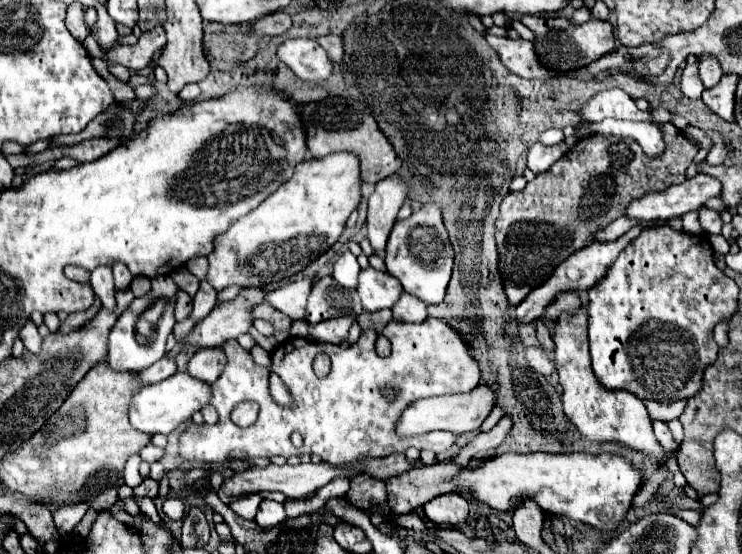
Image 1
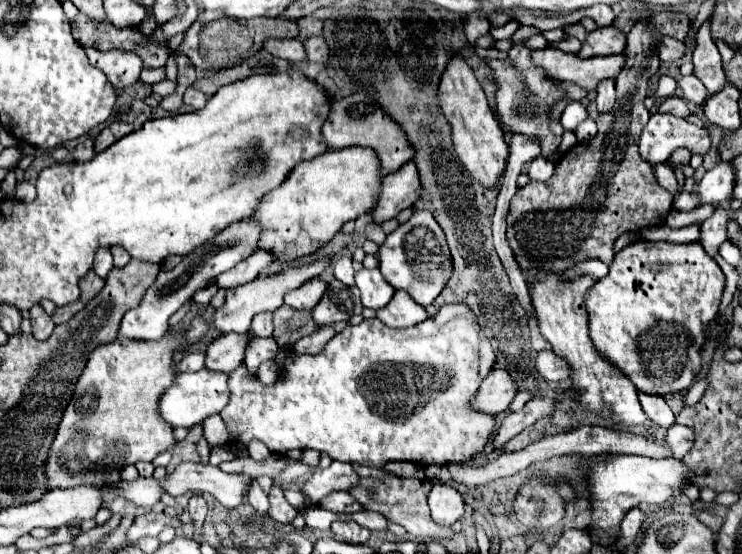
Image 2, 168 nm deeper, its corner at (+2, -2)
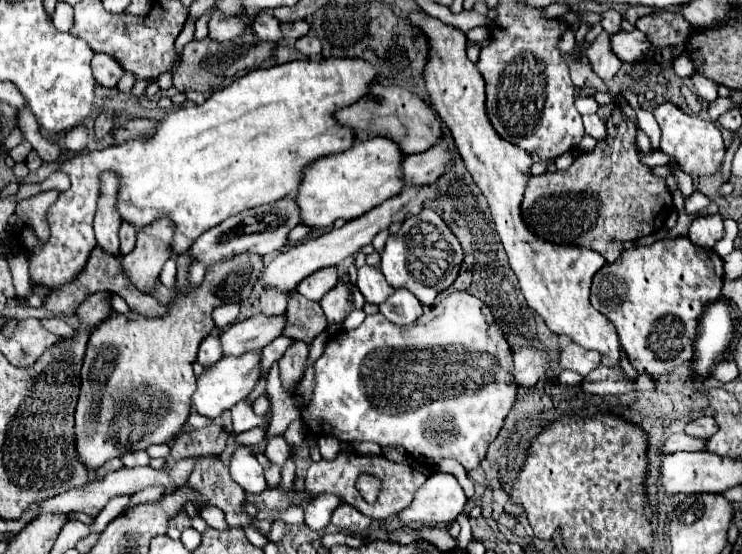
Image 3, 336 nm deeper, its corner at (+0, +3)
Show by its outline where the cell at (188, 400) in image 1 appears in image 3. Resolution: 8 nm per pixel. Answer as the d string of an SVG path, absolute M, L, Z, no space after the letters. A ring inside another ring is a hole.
M260 351L244 353L242 357L222 357L214 365L204 367L204 373L198 377L198 389L192 397L192 411L196 411L198 415L204 415L208 419L222 415L234 403L248 397L248 393L254 389L258 377L260 377Z

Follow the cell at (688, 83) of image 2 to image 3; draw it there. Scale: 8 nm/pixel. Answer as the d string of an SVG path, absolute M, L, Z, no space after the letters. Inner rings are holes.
M694 73L694 75L692 75L692 83L694 83L696 95L698 95L700 99L704 99L704 101L708 101L708 103L716 99L716 89L718 89L718 85L716 85L714 81L702 77L700 73Z

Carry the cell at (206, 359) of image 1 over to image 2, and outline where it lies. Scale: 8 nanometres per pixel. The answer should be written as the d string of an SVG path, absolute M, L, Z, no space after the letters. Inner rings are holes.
M252 332L218 336L206 350L206 368L230 374L244 362L244 354L252 338Z

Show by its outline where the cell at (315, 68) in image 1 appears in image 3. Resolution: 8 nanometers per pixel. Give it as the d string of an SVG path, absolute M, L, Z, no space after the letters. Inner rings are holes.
M260 11L260 15L256 19L258 21L254 21L252 29L258 35L258 39L262 39L262 41L274 41L278 45L284 43L284 35L280 31L280 21L270 11Z

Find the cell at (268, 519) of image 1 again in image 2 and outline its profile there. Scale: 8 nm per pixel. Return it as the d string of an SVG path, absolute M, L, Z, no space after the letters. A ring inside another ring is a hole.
M256 480L250 482L250 488L248 488L248 494L246 494L250 506L258 512L258 514L266 514L268 512L268 496L264 494L264 490L258 486Z

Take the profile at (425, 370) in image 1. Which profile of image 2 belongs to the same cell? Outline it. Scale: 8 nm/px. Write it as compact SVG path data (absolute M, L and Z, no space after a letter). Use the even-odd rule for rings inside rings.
M446 304L434 318L428 318L412 328L388 328L378 318L362 320L358 326L348 326L334 336L322 354L304 356L288 354L288 378L276 382L276 388L260 384L248 376L246 366L238 366L230 374L230 402L220 412L230 438L248 444L252 438L262 440L270 452L282 454L290 448L314 448L328 452L340 462L358 462L378 468L390 460L408 460L418 466L466 462L484 452L496 420L490 414L470 408L482 380L496 362L490 340L480 332L476 314L466 304Z

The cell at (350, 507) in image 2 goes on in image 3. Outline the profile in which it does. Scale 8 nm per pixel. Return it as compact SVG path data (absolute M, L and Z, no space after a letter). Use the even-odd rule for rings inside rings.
M320 493L318 497L314 497L314 501L310 501L304 507L304 515L306 515L306 525L314 531L324 529L330 523L330 517L334 513L334 509L342 505L340 497L334 497L332 493Z

